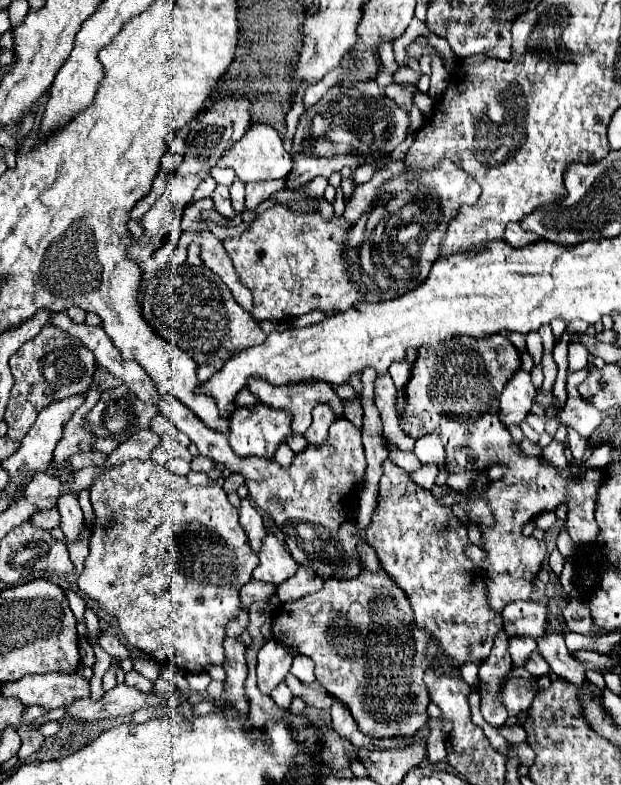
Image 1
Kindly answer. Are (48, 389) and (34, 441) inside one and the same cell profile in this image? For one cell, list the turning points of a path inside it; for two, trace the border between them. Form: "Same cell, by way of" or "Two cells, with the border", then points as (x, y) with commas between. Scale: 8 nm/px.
Two cells, with the border (21, 440), (24, 440), (26, 433), (31, 429), (40, 409), (49, 405), (52, 401), (62, 400), (88, 390)

